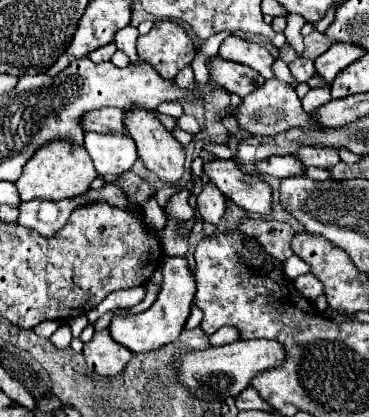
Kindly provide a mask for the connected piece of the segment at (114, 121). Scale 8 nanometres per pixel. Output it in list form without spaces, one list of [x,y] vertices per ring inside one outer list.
[[[98,108],[94,112],[86,112],[82,116],[82,128],[84,132],[120,132],[126,134],[124,130],[124,110],[118,108]]]

